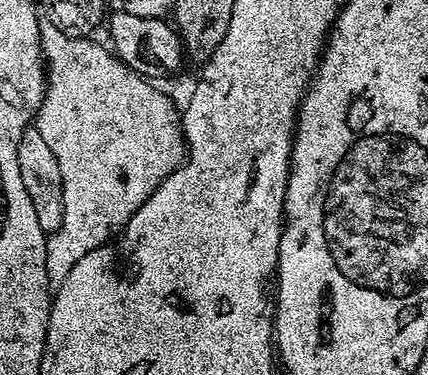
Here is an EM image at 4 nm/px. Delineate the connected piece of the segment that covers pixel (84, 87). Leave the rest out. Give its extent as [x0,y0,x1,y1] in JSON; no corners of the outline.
[33,17,185,288]

